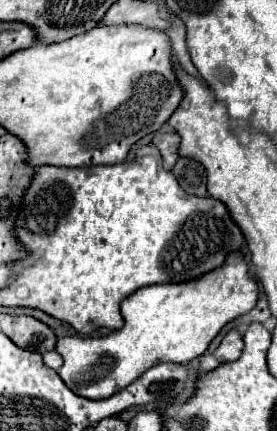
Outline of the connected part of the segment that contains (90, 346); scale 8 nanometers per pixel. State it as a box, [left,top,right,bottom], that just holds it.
[57,254,259,400]

